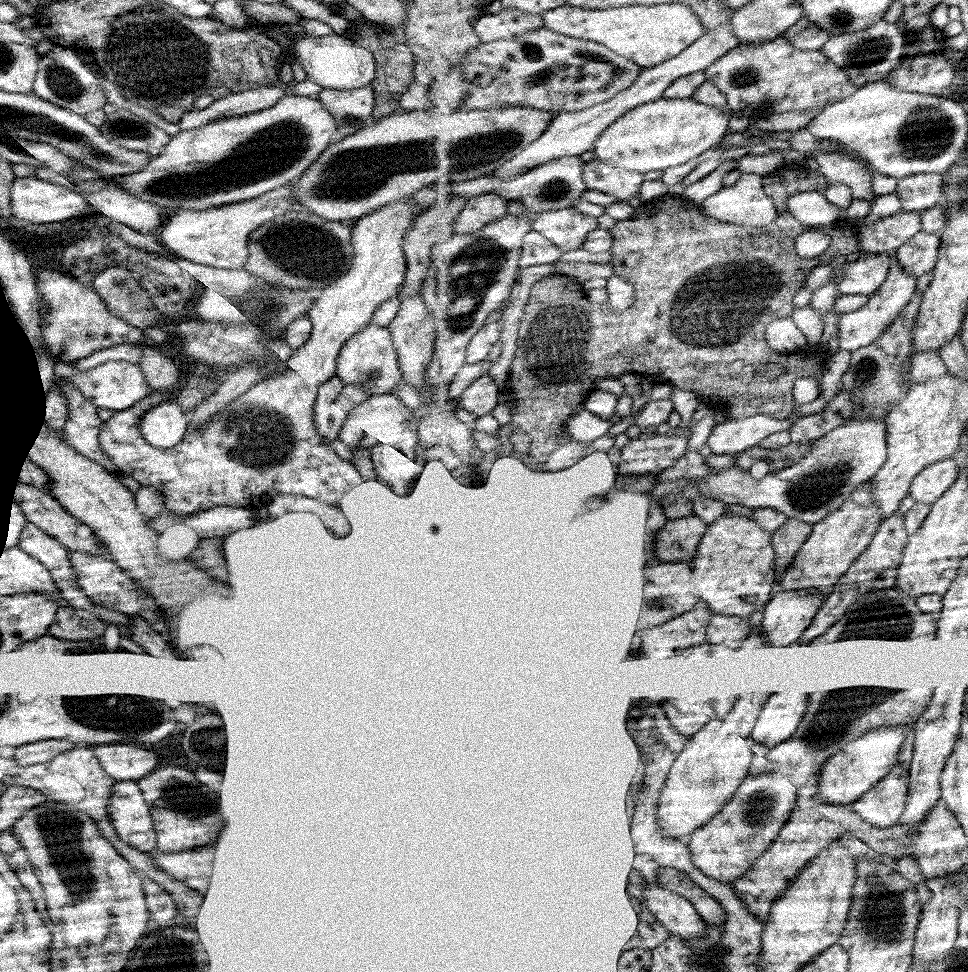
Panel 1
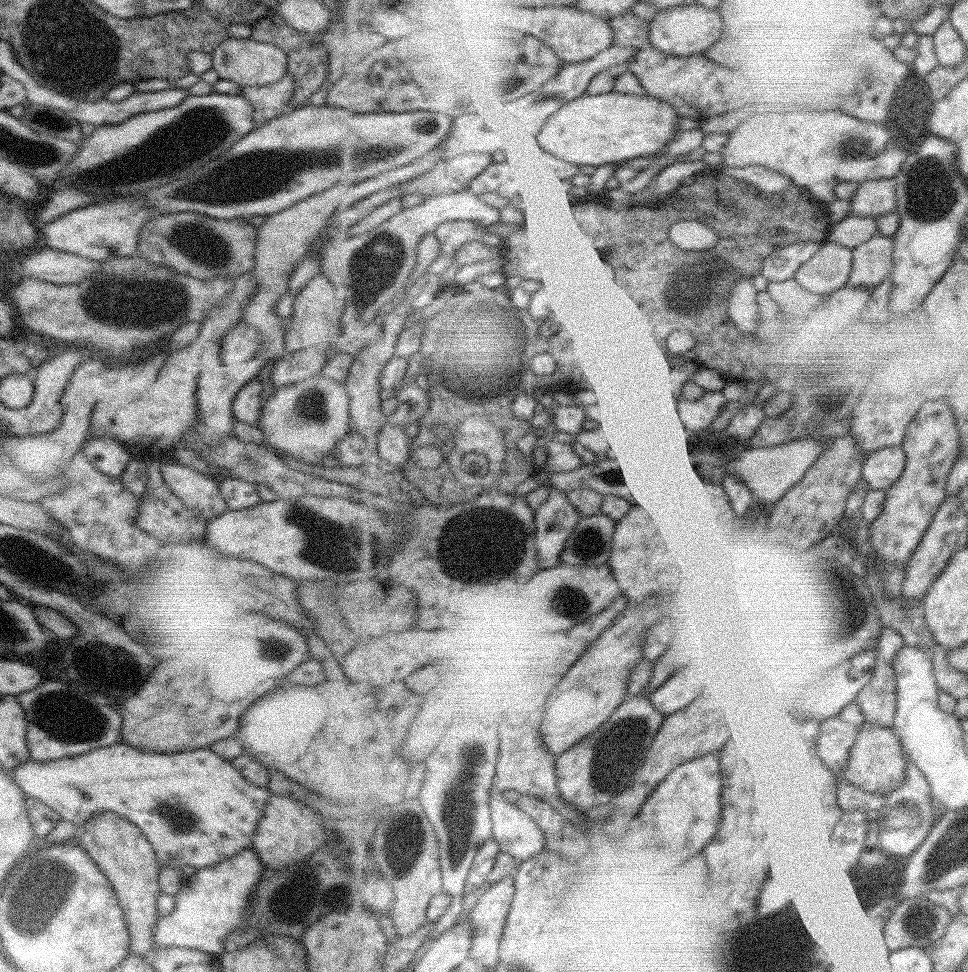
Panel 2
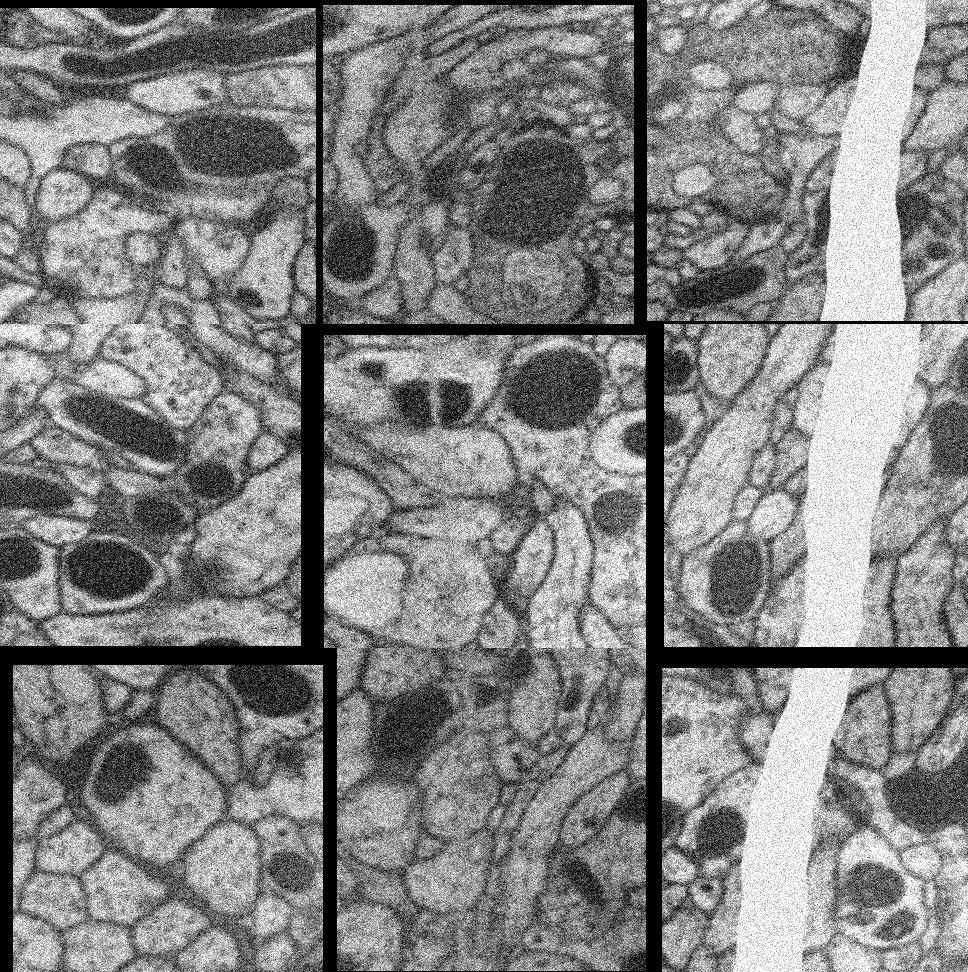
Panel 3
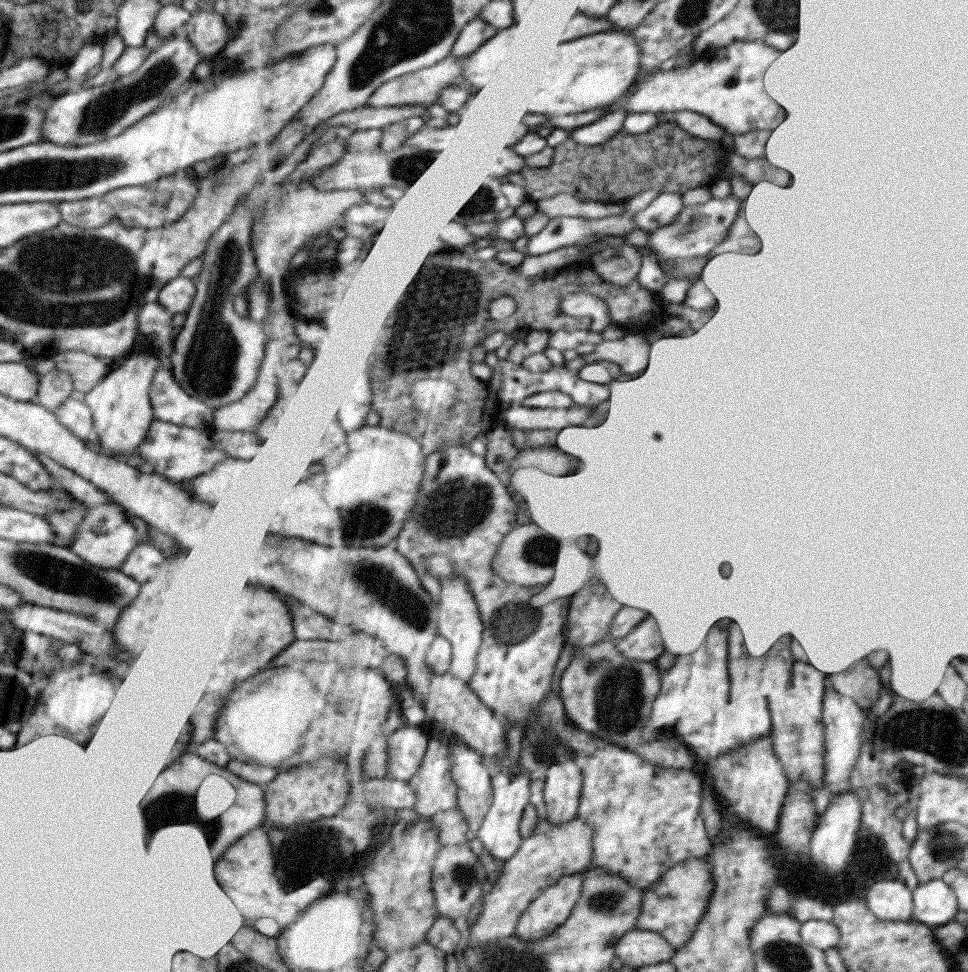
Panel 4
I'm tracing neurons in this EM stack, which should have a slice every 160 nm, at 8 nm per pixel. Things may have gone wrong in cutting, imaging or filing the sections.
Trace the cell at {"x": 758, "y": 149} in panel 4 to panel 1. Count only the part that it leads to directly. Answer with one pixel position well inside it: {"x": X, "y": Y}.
{"x": 919, "y": 194}

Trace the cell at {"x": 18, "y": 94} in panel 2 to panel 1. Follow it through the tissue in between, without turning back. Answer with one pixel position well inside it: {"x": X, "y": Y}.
{"x": 61, "y": 78}

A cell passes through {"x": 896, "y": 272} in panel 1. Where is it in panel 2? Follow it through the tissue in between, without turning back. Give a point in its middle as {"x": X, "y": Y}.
{"x": 844, "y": 307}

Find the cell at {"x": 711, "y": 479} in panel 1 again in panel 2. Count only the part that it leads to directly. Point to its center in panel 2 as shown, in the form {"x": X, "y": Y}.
{"x": 771, "y": 473}

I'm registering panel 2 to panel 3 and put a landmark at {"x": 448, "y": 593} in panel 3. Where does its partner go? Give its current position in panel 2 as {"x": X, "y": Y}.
{"x": 354, "y": 736}

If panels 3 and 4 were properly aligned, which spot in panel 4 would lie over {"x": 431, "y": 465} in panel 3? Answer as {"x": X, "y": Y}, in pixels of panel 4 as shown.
{"x": 330, "y": 593}

